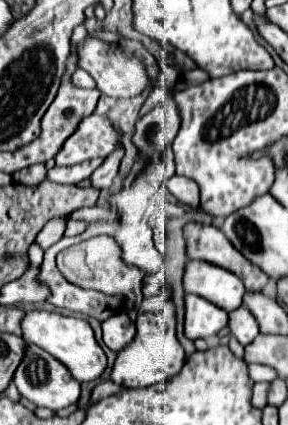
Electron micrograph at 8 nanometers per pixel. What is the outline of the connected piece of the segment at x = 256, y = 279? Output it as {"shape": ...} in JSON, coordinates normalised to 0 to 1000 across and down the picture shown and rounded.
{"shape":[[[656,522],[642,532],[642,560],[649,602],[663,612],[705,612],[747,626],[774,626],[781,635],[830,649],[865,687],[906,687],[934,664],[934,654],[906,635],[885,635],[885,626],[872,626],[872,616],[858,616],[858,607],[844,607],[844,598],[830,598],[830,588],[802,579],[795,560],[753,532]]]}

